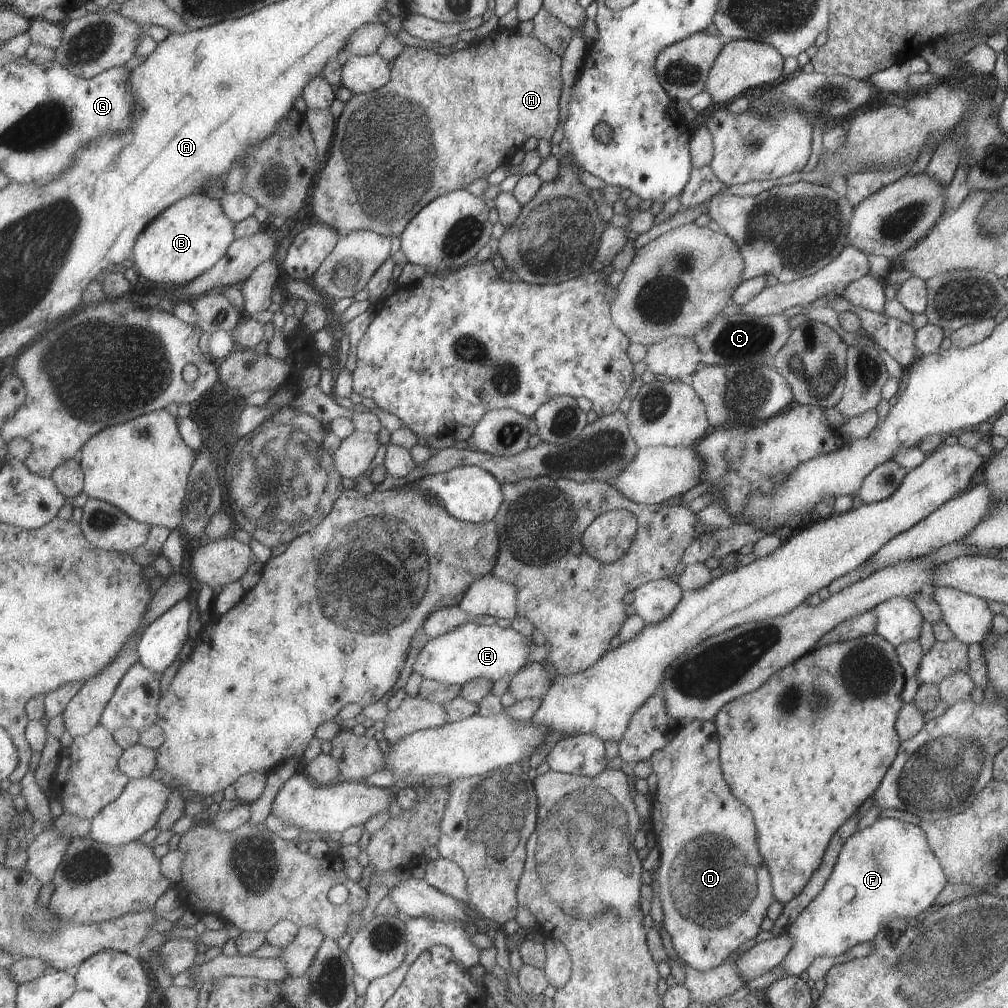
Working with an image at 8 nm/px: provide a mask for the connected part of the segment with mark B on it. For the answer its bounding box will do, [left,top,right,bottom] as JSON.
[134,192,237,284]

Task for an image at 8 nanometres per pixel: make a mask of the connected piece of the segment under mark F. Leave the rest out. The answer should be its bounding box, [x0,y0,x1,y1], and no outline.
[780,819,947,977]

